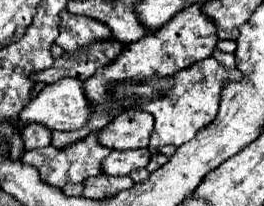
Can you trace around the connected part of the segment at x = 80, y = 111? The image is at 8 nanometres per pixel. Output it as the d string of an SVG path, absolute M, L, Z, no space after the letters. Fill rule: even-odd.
M59 79L53 85L47 85L37 97L31 99L31 103L21 111L21 123L43 123L45 127L51 129L61 129L61 131L75 131L79 127L85 127L91 119L91 101L87 99L85 93L85 83L81 79Z

